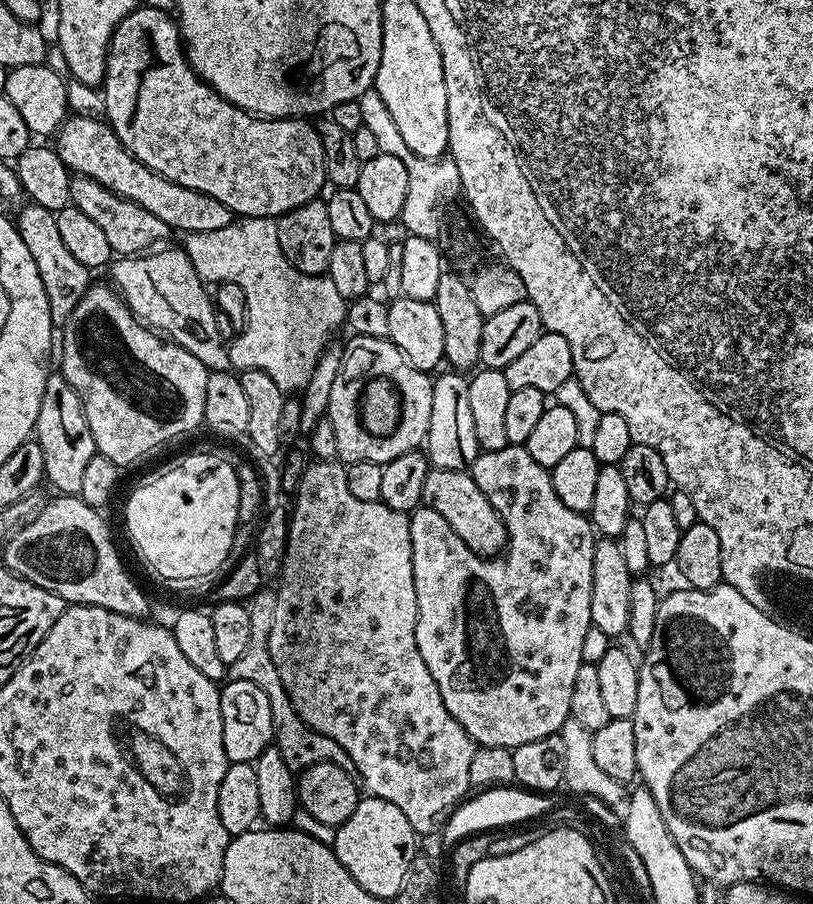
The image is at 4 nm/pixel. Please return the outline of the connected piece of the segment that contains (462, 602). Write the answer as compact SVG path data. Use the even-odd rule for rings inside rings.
M423 506L416 509L410 516L410 546L414 562L414 590L418 598L418 622L416 637L418 650L422 654L422 662L426 662L426 670L434 682L438 682L438 694L442 694L442 702L446 702L446 710L470 734L472 741L482 748L517 748L526 746L526 742L535 742L537 738L555 736L563 723L570 717L570 698L574 691L574 677L578 675L578 666L584 663L582 658L582 642L586 642L586 630L590 630L590 600L520 600L524 592L516 592L516 580L507 580L503 573L484 572L485 557L470 551L450 530L450 522L442 518L433 508Z

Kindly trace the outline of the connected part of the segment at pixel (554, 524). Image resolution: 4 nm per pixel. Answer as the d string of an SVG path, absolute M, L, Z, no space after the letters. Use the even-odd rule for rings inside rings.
M508 445L502 450L483 451L476 457L470 471L478 483L478 488L486 495L486 498L490 499L490 504L494 506L507 528L508 552L524 548L524 558L536 556L534 560L546 560L546 556L550 556L556 546L560 548L560 542L568 542L568 524L572 524L572 518L583 516L583 513L572 511L563 505L562 500L554 491L549 469L534 462L527 447L523 445Z

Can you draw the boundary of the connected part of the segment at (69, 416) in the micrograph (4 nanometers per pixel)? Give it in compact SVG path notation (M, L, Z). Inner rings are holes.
M50 374L46 378L46 390L42 390L42 406L38 406L34 439L38 446L42 446L44 480L52 483L59 495L79 496L86 466L90 458L98 453L94 434L90 434L90 426L86 422L78 394L64 376Z

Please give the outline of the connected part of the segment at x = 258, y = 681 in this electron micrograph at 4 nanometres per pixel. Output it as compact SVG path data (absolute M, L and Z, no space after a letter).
M268 584L261 585L261 588L248 601L249 645L246 646L245 653L237 661L227 665L227 679L252 682L266 694L270 701L271 718L274 720L274 746L282 754L282 759L286 762L288 769L294 774L305 772L310 766L322 762L330 762L334 766L342 766L342 770L355 773L356 767L350 754L346 754L346 750L342 750L342 746L338 746L338 742L334 742L334 738L326 738L326 734L318 734L318 730L314 730L310 726L306 726L306 722L302 722L301 716L297 714L293 703L290 702L286 688L282 685L277 667L274 666L274 660L270 657L269 652L270 629L274 622L276 605L276 588Z

